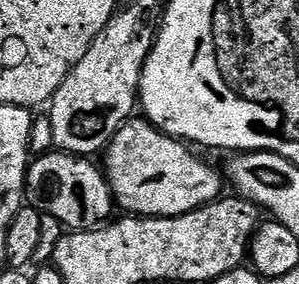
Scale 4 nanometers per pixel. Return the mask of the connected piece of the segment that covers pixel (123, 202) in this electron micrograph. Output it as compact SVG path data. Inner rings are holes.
M135 119L130 123L123 126L122 129L117 131L117 135L111 140L110 145L105 150L105 158L107 157L107 165L105 164L105 176L107 182L111 185L111 195L115 199L115 204L122 212L127 215L134 215L136 217L176 217L177 215L185 215L189 211L197 211L201 207L211 205L214 201L219 200L224 196L225 189L223 189L223 181L225 185L225 177L222 172L219 173L211 165L206 165L201 158L198 157L184 142L180 141L177 137L171 137L167 133L162 133L159 129L156 129L150 121L146 119Z

